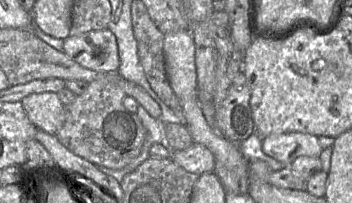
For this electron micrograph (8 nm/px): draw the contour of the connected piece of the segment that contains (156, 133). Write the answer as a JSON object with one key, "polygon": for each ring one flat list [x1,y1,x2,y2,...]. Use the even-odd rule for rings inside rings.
{"polygon":[[158,105,162,111,160,119,153,118,143,106,138,106,136,114,147,131,146,140,142,146,140,154,125,169,114,170,101,167,101,170,104,173,113,176,120,182,121,178,126,172,135,169,138,165,150,157,149,149,151,145,156,143,162,143,166,145,167,135,165,130,165,123,173,123,173,118,169,113,175,112,167,105]]}

